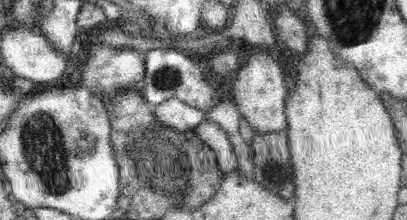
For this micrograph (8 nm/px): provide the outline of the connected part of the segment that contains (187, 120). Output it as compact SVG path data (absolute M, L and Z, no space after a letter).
M169 98L162 104L153 107L153 112L161 125L176 130L188 132L204 122L205 113L197 107L189 107L177 98Z

